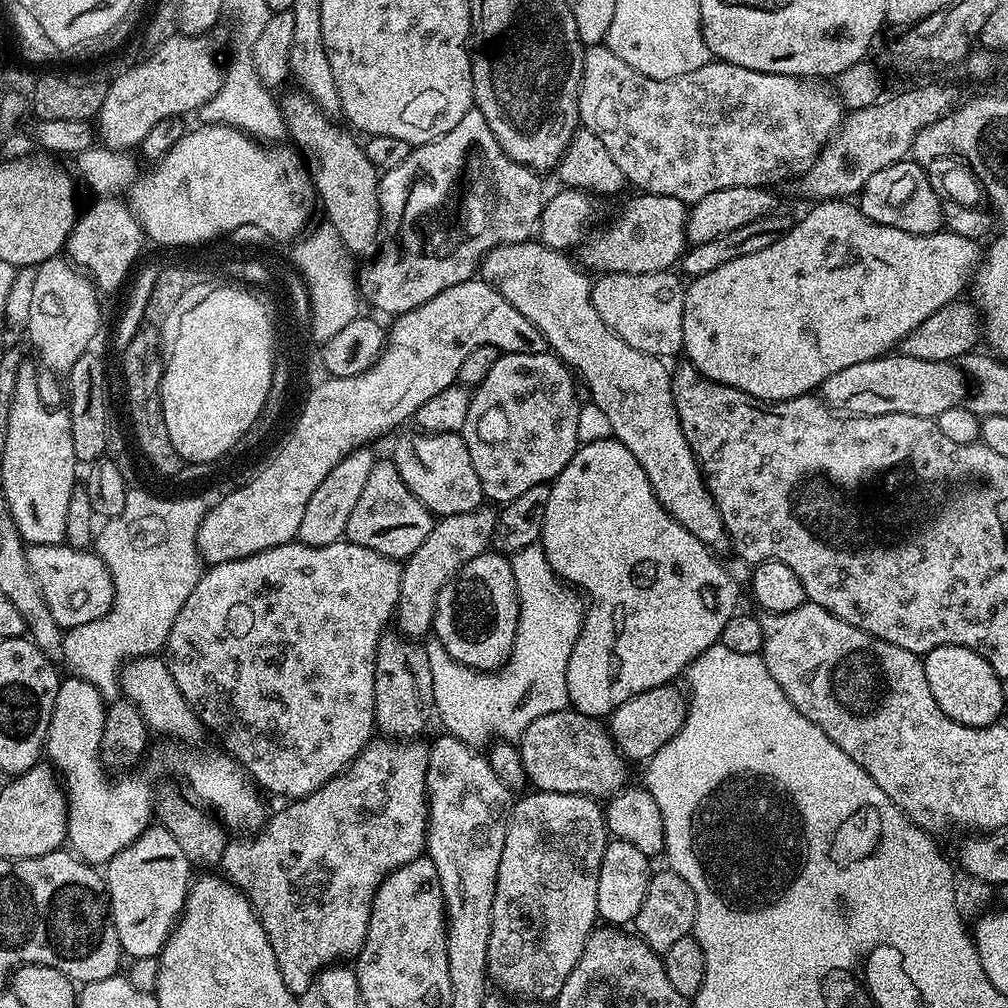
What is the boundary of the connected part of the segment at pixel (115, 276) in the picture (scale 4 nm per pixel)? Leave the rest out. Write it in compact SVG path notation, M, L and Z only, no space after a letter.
M106 196L93 201L76 217L74 230L68 235L66 256L87 273L101 293L112 292L127 278L132 263L140 256L140 247L146 244L146 237L136 215L123 199Z

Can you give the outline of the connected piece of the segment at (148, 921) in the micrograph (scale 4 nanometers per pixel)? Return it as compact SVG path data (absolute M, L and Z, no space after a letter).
M149 826L141 836L134 838L134 842L130 842L130 846L126 846L122 850L118 850L118 854L114 854L114 858L109 860L106 865L103 878L108 889L108 911L112 914L114 930L118 934L121 953L123 953L125 957L137 956L140 960L146 959L147 956L152 956L152 958L159 957L160 952L166 946L166 942L170 938L173 928L176 927L176 922L179 920L181 912L184 910L184 903L188 897L188 889L194 879L193 865L189 864L186 854L182 854L182 846L178 846L178 842L174 839L174 834L170 834L170 830L159 826Z

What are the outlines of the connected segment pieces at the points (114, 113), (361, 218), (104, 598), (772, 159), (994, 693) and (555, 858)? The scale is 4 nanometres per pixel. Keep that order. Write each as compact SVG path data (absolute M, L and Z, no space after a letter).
M183 34L166 38L151 49L152 53L141 64L114 77L112 85L107 85L94 124L99 143L106 148L132 150L144 141L154 126L158 126L158 122L175 116L187 117L187 112L199 113L200 107L218 94L224 77L221 61L216 61L210 41L208 36Z
M293 90L288 97L283 97L282 107L284 120L288 123L288 136L306 161L306 167L316 186L319 207L324 207L324 212L328 215L325 216L327 223L334 226L338 238L342 238L349 253L357 257L371 257L377 251L382 236L380 176L376 168L370 166L370 158L366 158L363 143L359 139L356 141L347 127L339 128L332 121L335 119L323 112L302 91Z
M66 542L62 544L30 544L26 548L26 562L30 566L37 583L40 584L42 598L46 598L46 606L50 606L50 614L54 614L54 622L62 629L74 626L86 626L98 618L102 618L110 609L116 595L114 582L110 578L110 570L106 570L106 562L96 555L95 551L86 548L72 548Z
M594 44L584 49L584 61L582 62L582 86L578 94L578 110L580 111L580 124L590 134L594 134L606 146L610 158L622 170L625 181L632 184L644 194L653 196L669 196L678 198L683 204L689 206L696 204L706 194L714 194L714 190L722 190L730 186L761 186L771 185L771 180L784 180L787 176L799 177L802 171L811 167L817 154L828 144L836 129L843 123L844 107L835 91L824 82L798 76L783 76L782 74L770 74L758 70L746 70L746 66L734 66L723 62L709 62L706 66L698 66L698 70L690 70L690 74L682 74L673 80L659 80L658 78L646 78L646 74L638 74L634 66L626 66L618 54L614 54L604 44Z
M947 644L927 652L923 661L926 682L930 682L930 694L934 694L934 702L938 702L942 714L954 722L975 728L984 728L1001 719L1000 711L1006 708L1006 701L1002 698L1001 679L994 674L986 658L969 648Z
M532 790L529 796L524 796L513 803L508 813L506 826L506 842L502 846L502 862L498 862L498 882L494 890L494 910L490 926L490 950L488 951L488 979L493 985L501 988L501 993L517 992L528 1000L555 1001L556 995L566 986L566 978L578 966L578 958L582 958L582 950L588 941L588 935L597 927L598 917L598 870L602 866L602 854L610 839L608 827L604 824L604 814L593 797L578 794L562 794L561 792L542 792Z

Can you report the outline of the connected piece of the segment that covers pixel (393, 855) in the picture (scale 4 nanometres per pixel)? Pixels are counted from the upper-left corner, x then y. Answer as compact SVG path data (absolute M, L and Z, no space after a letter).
M373 738L367 746L353 758L351 764L330 782L326 782L314 794L305 796L303 800L293 800L285 803L276 813L267 817L266 823L259 832L247 838L229 839L226 850L222 854L218 868L225 880L238 888L252 903L252 909L258 914L262 926L266 930L266 938L270 938L270 946L274 950L274 958L278 958L278 970L282 970L282 982L298 998L303 992L312 992L321 972L335 965L343 956L355 958L360 955L366 942L366 930L370 922L372 899L378 886L391 872L398 870L406 862L416 860L425 855L428 843L428 791L426 790L426 770L428 769L429 745L416 744L420 742L393 742L388 738Z

